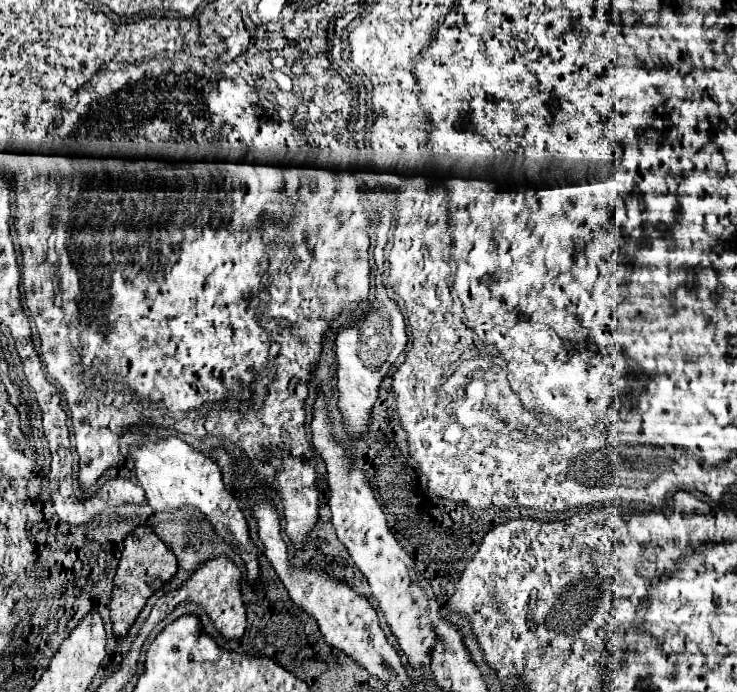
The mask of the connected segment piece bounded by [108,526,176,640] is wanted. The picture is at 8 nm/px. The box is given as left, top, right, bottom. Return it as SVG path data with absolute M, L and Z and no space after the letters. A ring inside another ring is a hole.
M138 526L124 542L124 552L122 552L122 558L118 564L118 572L114 576L114 588L112 588L112 598L110 598L110 606L108 606L110 618L114 622L116 640L120 640L128 634L130 626L136 622L138 614L142 612L146 600L158 588L162 588L162 584L170 582L174 574L176 574L176 556L148 526ZM148 578L154 578L152 586L148 586Z

